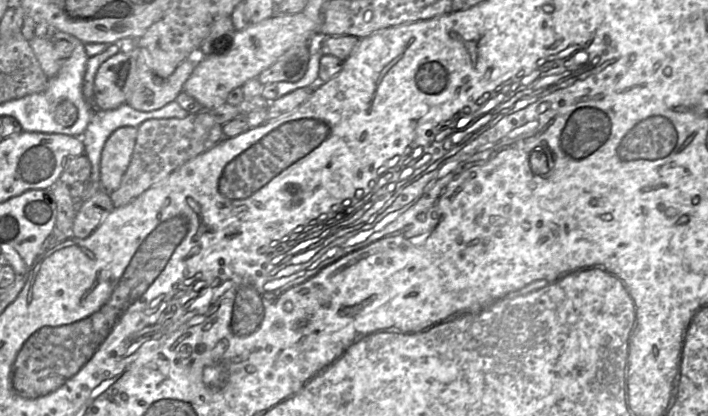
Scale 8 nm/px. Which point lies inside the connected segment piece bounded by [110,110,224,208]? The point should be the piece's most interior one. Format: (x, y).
(162, 145)

